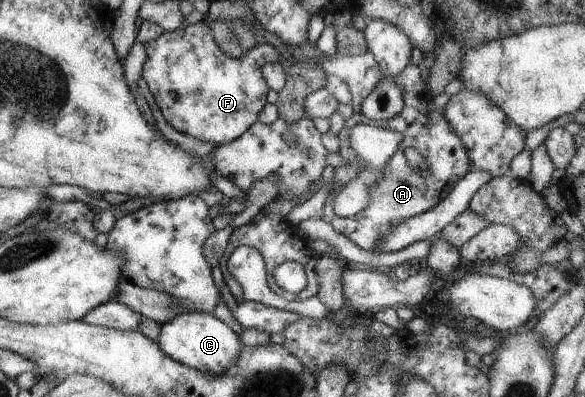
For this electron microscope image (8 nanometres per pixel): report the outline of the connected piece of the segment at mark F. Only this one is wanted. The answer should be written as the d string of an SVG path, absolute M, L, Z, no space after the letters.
M202 20L172 32L164 31L156 41L147 42L144 46L146 60L142 68L142 77L165 121L175 131L218 146L237 139L258 120L259 112L267 103L266 95L271 90L263 79L262 67L277 61L278 52L271 44L259 44L239 57L231 57L218 46L211 28Z

